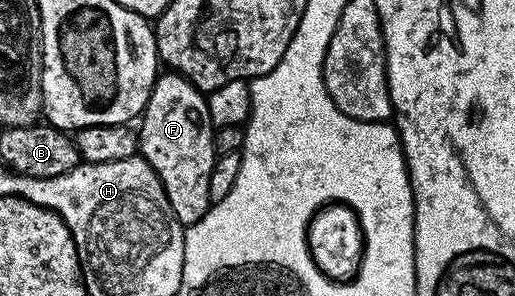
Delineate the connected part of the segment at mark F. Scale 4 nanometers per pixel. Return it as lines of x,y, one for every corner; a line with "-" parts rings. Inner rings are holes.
158,73
139,119
139,154
151,164
151,168
155,168
167,192
171,212
175,212
185,228
203,220
211,205
214,129
206,95
195,89
182,74

